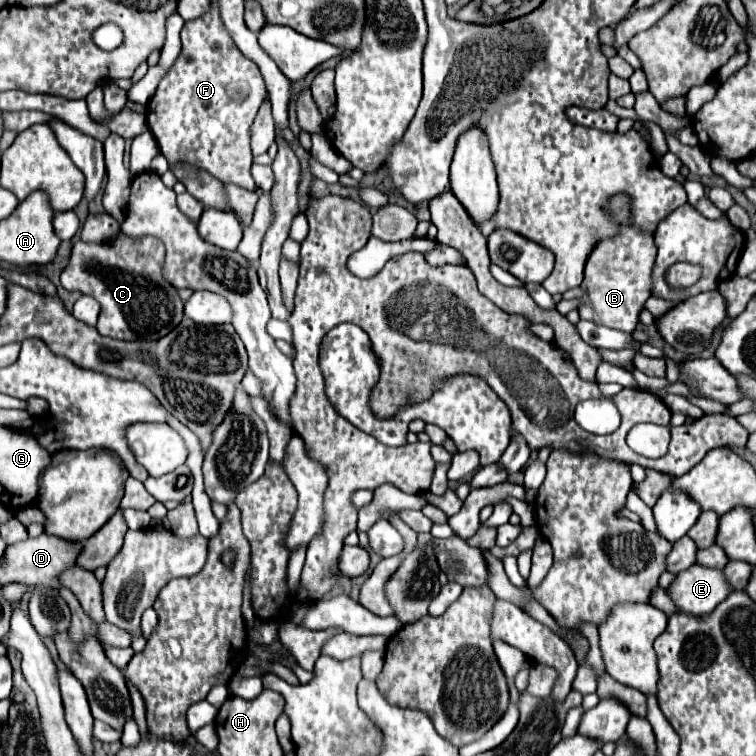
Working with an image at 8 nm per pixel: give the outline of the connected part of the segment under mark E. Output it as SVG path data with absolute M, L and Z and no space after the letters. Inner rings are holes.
M700 564L680 572L668 590L676 606L694 616L712 612L732 592L722 570L712 570Z

